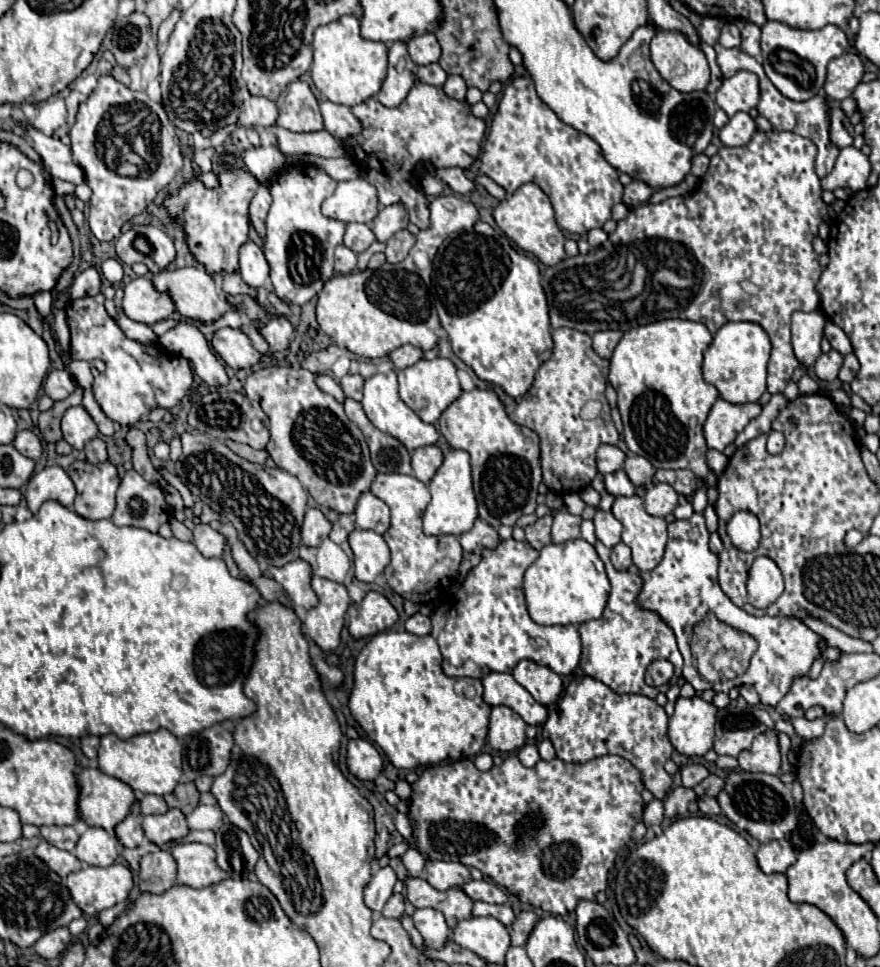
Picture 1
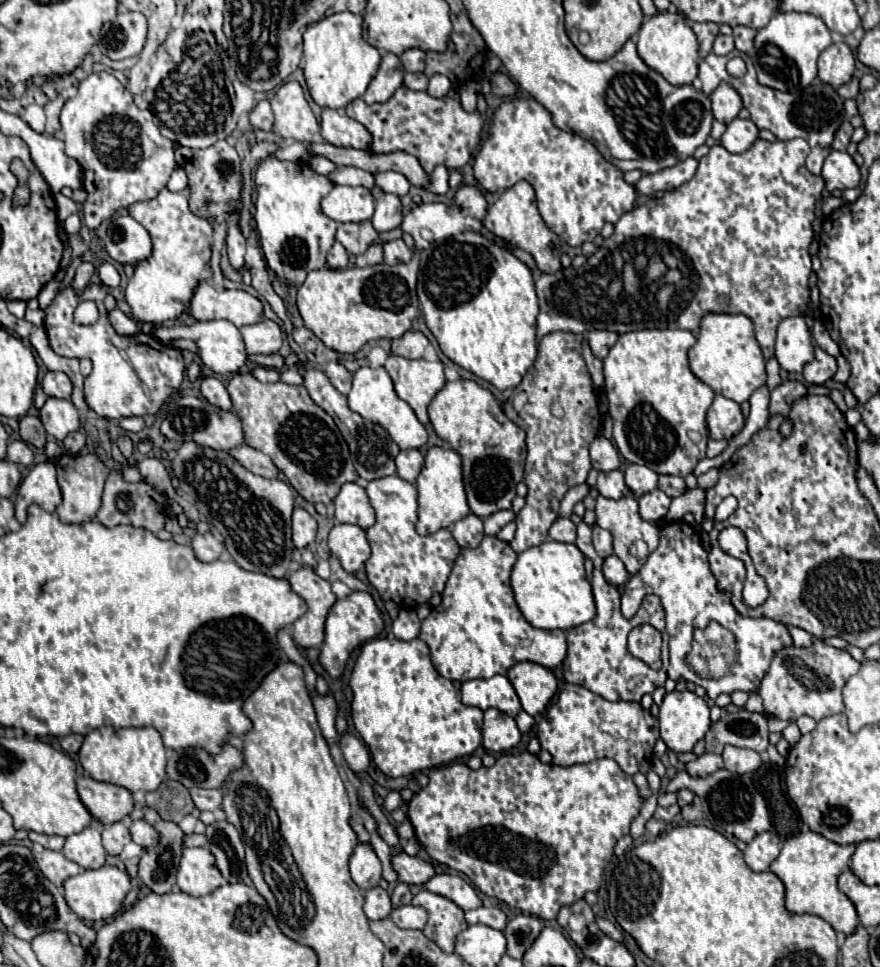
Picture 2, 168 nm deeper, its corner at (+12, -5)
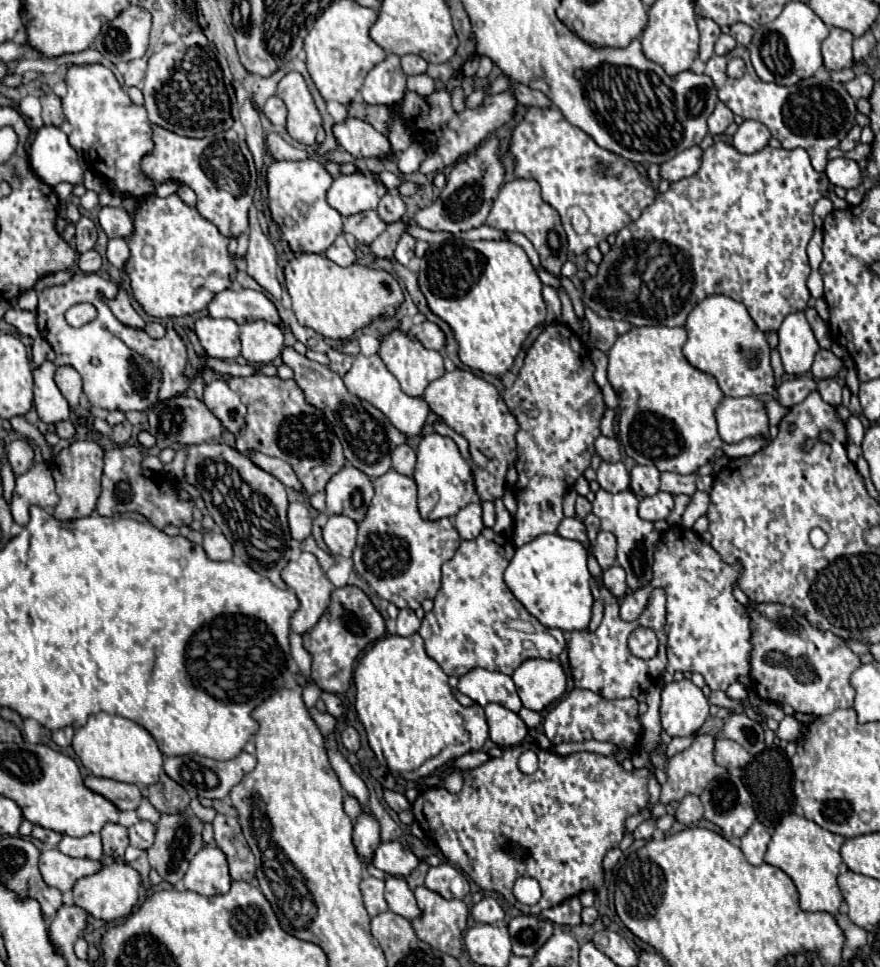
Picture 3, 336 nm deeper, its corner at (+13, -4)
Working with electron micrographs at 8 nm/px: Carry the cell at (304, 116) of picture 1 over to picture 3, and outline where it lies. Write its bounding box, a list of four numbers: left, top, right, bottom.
[277,73,321,145]

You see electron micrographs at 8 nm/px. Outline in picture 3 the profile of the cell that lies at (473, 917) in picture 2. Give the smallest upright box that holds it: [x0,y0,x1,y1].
[471,897,505,925]

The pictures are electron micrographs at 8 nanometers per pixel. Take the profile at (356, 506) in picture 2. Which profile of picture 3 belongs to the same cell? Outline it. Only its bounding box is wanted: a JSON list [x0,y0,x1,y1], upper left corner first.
[327,465,373,523]

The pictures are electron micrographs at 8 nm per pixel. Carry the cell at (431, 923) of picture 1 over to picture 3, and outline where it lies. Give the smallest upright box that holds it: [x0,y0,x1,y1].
[385,877,421,919]

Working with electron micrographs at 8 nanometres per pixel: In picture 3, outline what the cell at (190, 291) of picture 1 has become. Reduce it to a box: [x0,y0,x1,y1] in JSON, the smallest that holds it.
[207,289,281,325]

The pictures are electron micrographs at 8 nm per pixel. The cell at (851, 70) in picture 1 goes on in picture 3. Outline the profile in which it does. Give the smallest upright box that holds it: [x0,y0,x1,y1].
[821,29,853,71]

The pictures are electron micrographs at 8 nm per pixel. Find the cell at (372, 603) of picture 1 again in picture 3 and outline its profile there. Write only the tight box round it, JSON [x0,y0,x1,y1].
[303,587,385,693]

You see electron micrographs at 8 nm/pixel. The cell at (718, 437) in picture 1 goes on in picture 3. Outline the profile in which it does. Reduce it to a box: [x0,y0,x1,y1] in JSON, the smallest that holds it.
[715,397,767,443]

